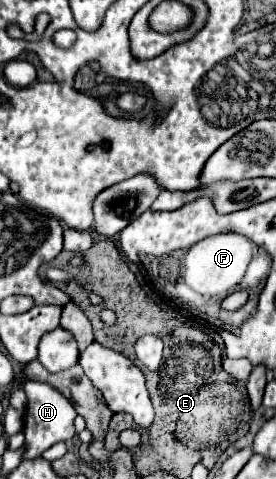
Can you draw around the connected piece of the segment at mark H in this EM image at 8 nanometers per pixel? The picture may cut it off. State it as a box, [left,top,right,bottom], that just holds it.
[23,380,77,461]

